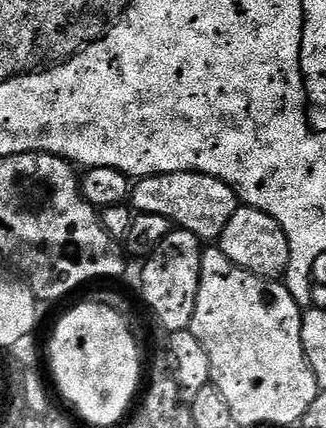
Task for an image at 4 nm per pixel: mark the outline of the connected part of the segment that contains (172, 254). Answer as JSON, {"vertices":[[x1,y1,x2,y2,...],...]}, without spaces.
{"vertices":[[180,229,170,230,167,237,159,244,159,249,151,253,149,258,140,264,141,267,141,299,149,306,151,314,157,318,159,326,165,333,187,331,195,317,195,301,199,301,199,277,201,276,201,252,203,241,195,237,195,233]]}

